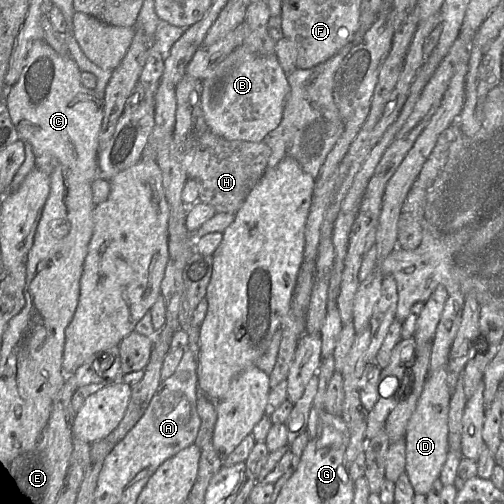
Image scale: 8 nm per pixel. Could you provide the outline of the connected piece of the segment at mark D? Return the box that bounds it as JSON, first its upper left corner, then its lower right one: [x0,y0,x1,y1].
[404,367,451,495]

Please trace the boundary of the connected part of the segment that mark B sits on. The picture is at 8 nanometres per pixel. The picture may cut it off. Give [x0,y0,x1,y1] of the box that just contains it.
[201,45,290,141]

